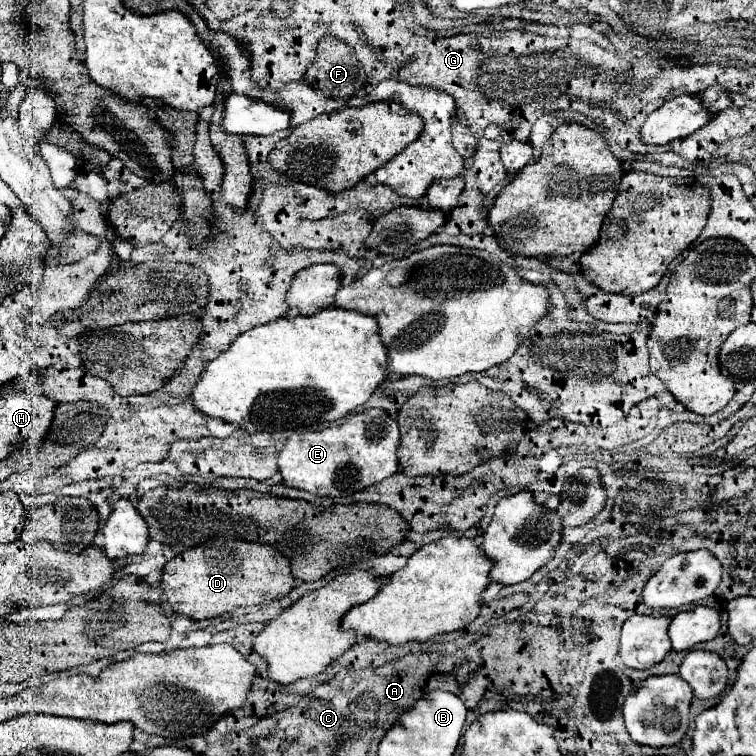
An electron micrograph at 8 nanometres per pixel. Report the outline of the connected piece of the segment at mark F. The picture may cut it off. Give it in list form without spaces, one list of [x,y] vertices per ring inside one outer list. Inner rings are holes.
[[[326,35],[318,45],[316,63],[312,63],[312,67],[306,71],[306,81],[310,83],[310,87],[314,87],[316,91],[324,93],[330,99],[348,101],[366,85],[366,73],[350,45],[342,43],[340,39],[332,37],[332,35]]]

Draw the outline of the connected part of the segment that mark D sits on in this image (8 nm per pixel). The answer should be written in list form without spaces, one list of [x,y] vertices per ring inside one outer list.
[[[210,539],[204,545],[186,549],[164,565],[164,591],[170,607],[176,613],[192,619],[210,619],[230,613],[238,607],[260,605],[264,601],[286,597],[296,579],[290,571],[290,561],[268,545],[230,539]]]

